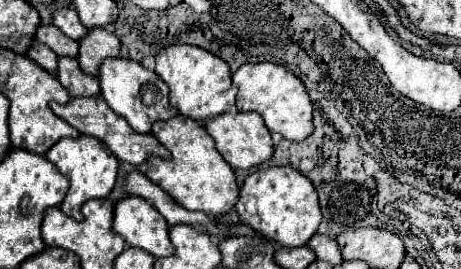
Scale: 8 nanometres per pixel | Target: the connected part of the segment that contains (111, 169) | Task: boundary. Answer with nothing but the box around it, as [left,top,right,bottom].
[45,134,119,218]

